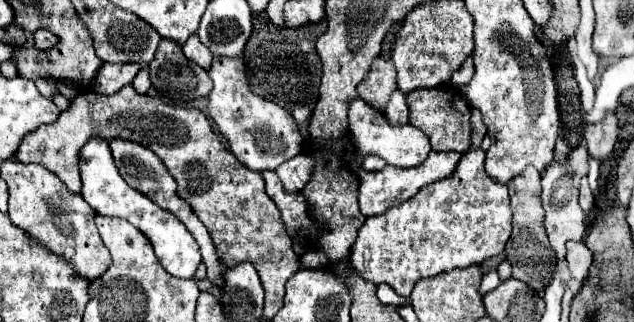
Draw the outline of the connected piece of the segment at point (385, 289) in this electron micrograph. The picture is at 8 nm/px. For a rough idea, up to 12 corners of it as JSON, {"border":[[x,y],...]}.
{"border":[[386,284],[378,286],[378,300],[388,306],[408,306],[410,298],[398,296]]}

